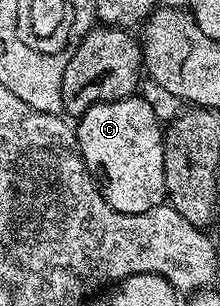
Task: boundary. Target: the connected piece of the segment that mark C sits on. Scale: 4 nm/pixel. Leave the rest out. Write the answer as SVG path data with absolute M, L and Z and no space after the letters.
M133 94L124 100L111 100L90 106L78 117L75 125L76 141L88 172L96 179L100 193L116 212L122 214L142 214L165 203L164 191L164 128L162 121L154 114L149 102L139 94Z

